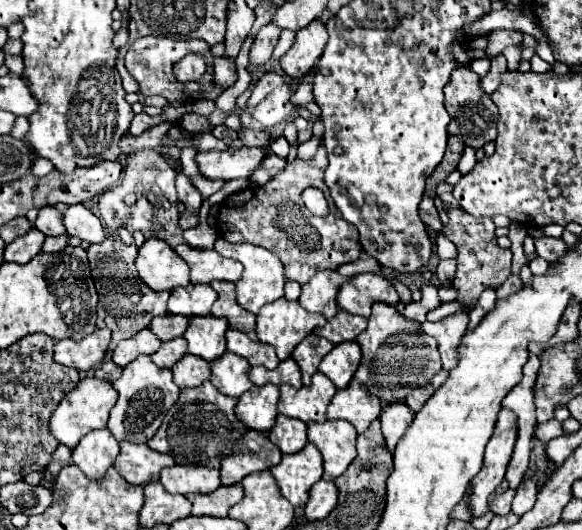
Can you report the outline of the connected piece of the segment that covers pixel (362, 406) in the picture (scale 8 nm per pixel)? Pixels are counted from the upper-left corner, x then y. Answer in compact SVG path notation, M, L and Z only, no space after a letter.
M354 379L346 389L336 391L328 405L328 419L346 419L358 433L366 431L374 419L382 413L382 403L378 397L370 395L358 379Z

